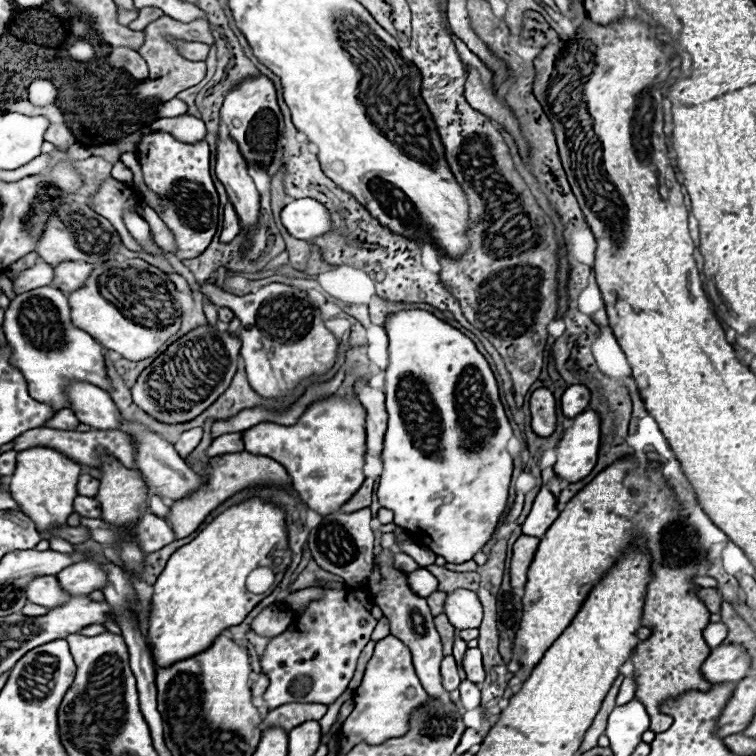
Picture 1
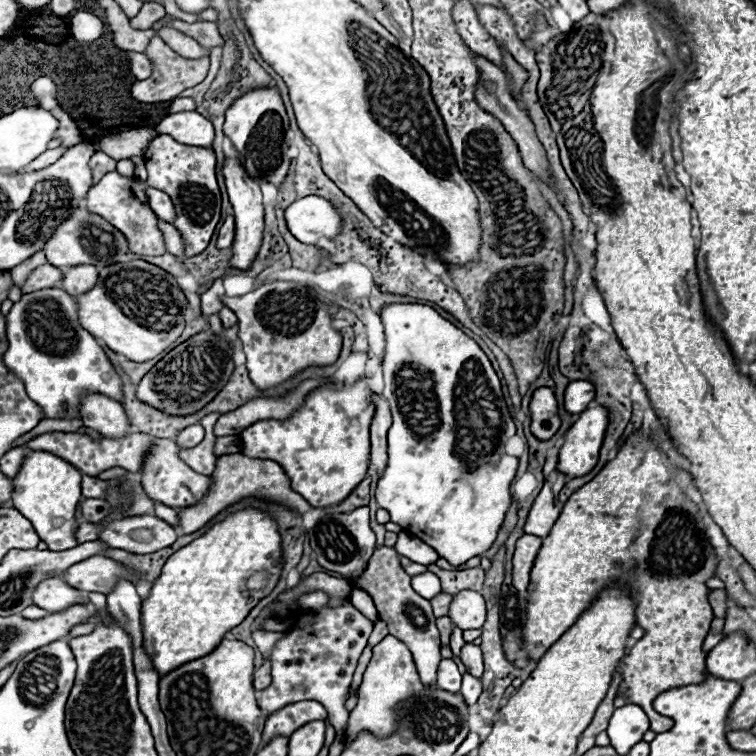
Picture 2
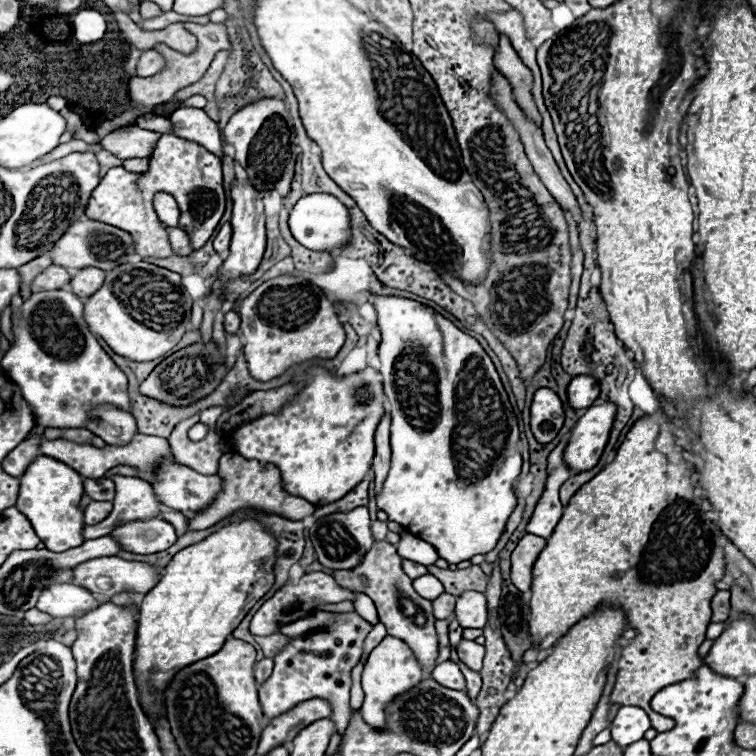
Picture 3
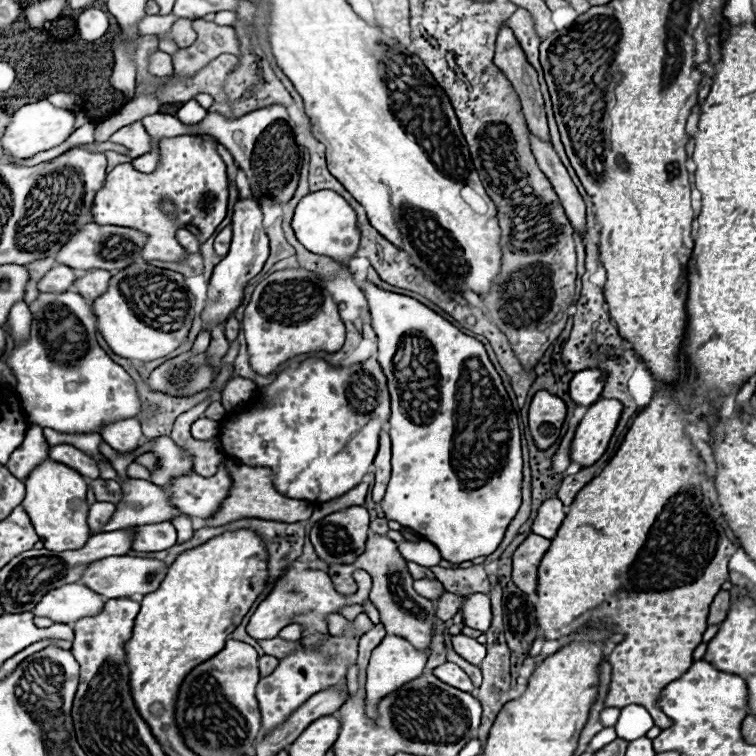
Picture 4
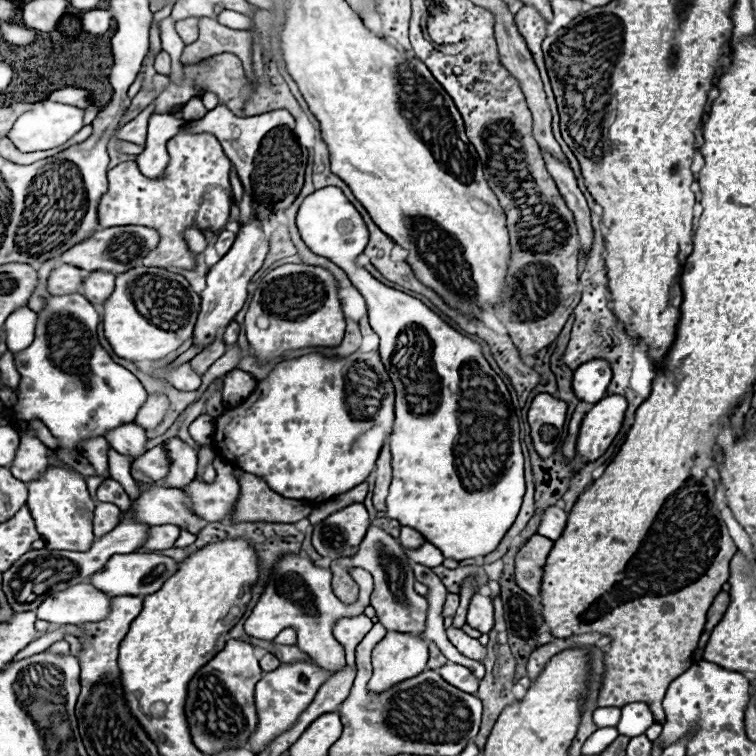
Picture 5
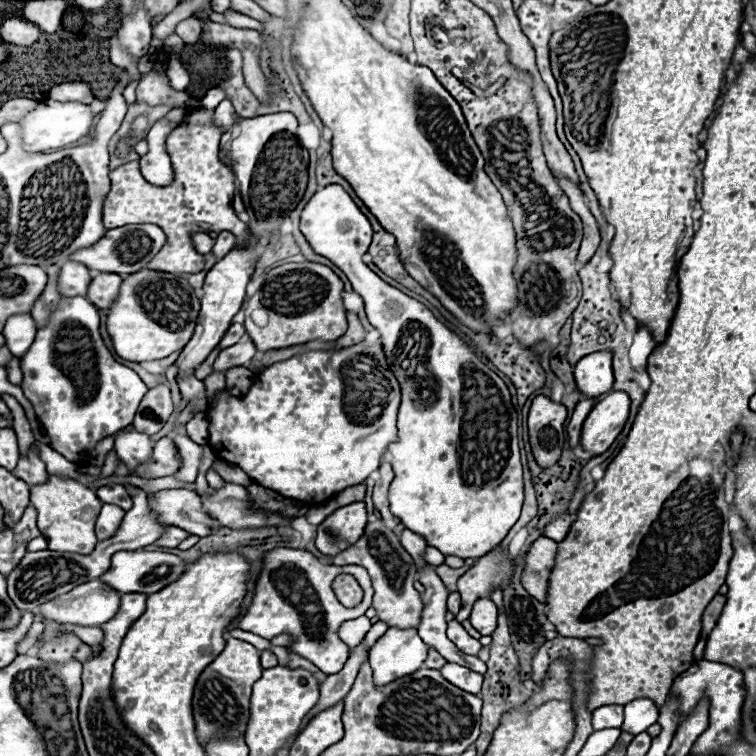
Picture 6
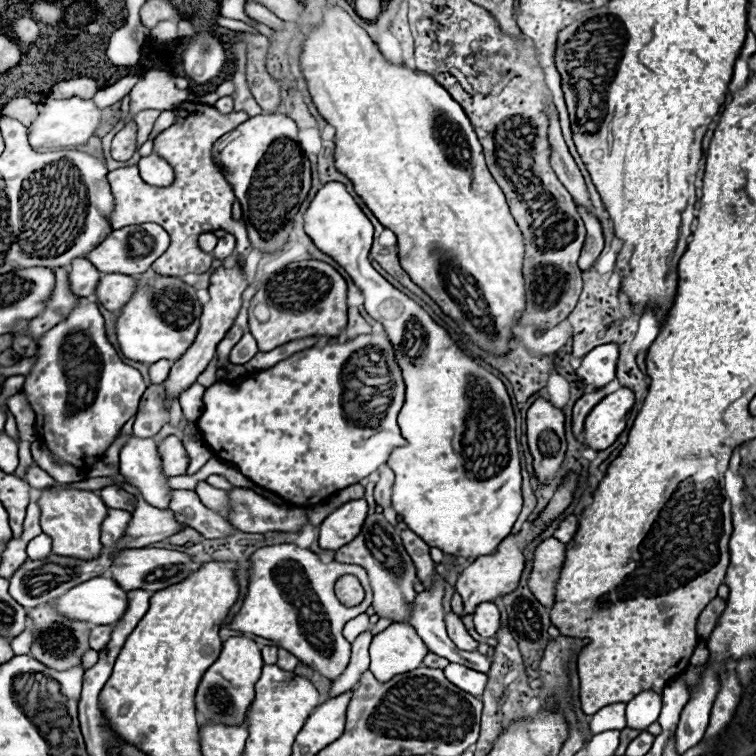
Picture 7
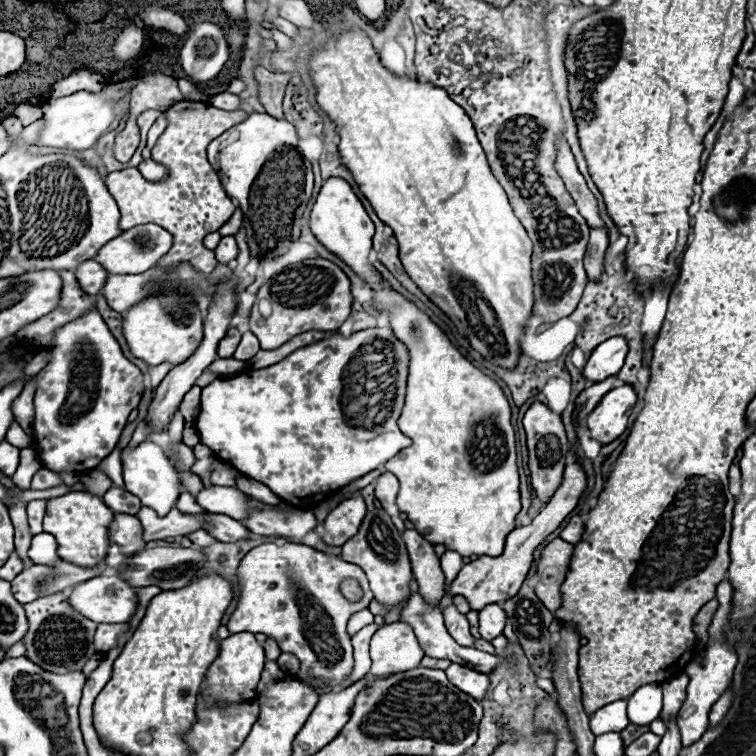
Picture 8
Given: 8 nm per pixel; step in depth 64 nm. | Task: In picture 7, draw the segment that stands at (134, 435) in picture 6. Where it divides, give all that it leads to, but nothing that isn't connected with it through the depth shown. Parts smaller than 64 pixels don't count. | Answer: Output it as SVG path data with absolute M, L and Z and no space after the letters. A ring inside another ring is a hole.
M130 436L120 450L120 474L124 474L132 486L136 486L144 500L160 510L168 506L170 488L166 486L166 474L162 474L158 448L152 438Z

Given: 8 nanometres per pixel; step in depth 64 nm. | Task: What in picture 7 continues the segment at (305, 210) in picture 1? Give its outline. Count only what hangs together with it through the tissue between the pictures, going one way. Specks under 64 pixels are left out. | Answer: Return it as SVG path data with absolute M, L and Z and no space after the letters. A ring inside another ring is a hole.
M328 182L324 184L314 200L310 202L306 214L304 214L304 230L306 234L312 238L312 242L316 244L316 248L324 254L328 254L332 260L336 260L352 278L352 282L360 288L360 292L364 294L364 308L368 312L368 316L376 322L380 322L384 326L384 332L388 334L388 340L392 344L392 348L396 350L396 362L400 366L400 372L402 372L402 380L406 384L406 402L398 414L398 426L402 430L402 436L406 440L406 446L398 446L390 452L388 456L388 466L394 470L396 474L396 482L394 482L394 488L392 488L392 508L396 510L398 516L402 516L402 522L408 524L408 528L412 532L416 532L428 546L434 546L434 548L440 548L444 554L454 554L454 556L464 556L464 558L478 558L478 556L486 556L486 554L492 554L496 552L498 544L510 534L514 522L518 520L518 514L522 510L522 476L520 476L520 456L518 456L518 442L516 442L516 422L514 422L514 410L512 410L512 404L510 404L510 396L506 392L506 386L502 384L500 378L496 378L492 372L488 372L486 368L482 368L480 364L476 364L468 354L464 354L464 350L458 348L458 344L450 338L448 330L442 328L440 324L436 324L432 320L432 316L420 306L416 304L412 298L408 298L406 294L402 294L400 290L396 290L392 284L388 284L370 264L368 260L368 252L370 252L370 246L372 246L372 234L374 234L374 226L370 224L370 220L364 216L364 212L360 210L360 206L354 202L354 198L348 194L346 186L344 184L338 184L338 182Z

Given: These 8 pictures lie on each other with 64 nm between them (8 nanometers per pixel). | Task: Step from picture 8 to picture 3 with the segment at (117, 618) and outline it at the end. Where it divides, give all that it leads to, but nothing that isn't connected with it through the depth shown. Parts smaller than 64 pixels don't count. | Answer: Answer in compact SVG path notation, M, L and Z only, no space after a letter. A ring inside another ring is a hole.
M52 582L48 584L40 596L36 608L50 614L52 618L72 618L76 612L94 610L98 602L92 598L92 592L86 588L78 588L68 582Z

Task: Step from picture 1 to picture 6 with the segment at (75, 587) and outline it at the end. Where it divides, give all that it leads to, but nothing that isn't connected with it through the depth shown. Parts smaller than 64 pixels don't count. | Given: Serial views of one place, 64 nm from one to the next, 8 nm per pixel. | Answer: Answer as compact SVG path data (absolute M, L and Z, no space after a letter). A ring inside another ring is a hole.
M146 550L116 552L112 556L112 564L110 564L108 572L104 572L98 580L108 584L112 590L116 590L120 594L130 594L130 592L154 594L160 588L164 588L168 582L182 576L186 568L188 568L188 564L184 560L180 560L178 556L168 554L168 552L146 552Z

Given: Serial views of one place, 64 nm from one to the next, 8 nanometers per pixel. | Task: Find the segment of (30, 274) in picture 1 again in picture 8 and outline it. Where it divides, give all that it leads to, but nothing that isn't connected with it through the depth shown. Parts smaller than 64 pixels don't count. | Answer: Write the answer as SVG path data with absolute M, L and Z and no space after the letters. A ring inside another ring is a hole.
M94 260L80 262L78 268L74 270L74 274L80 284L80 290L86 292L88 296L96 296L108 278L108 272L104 272L104 268Z

